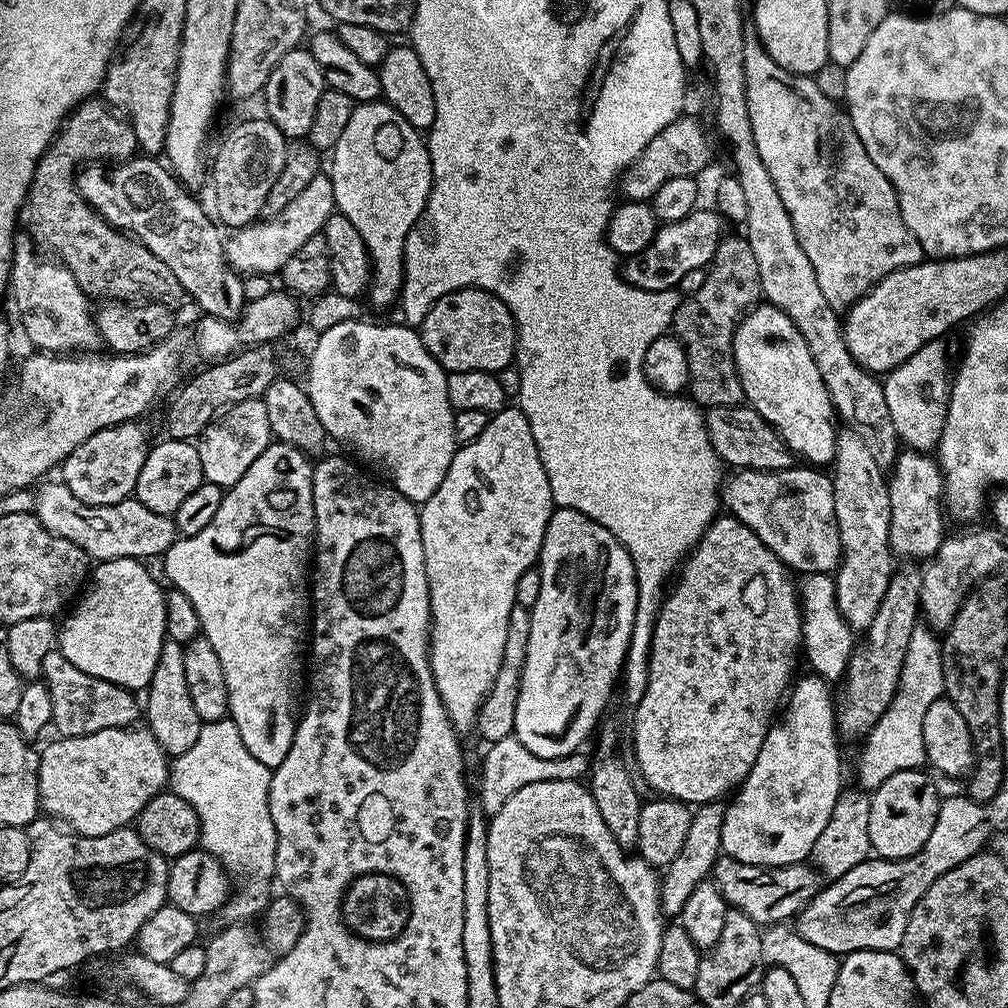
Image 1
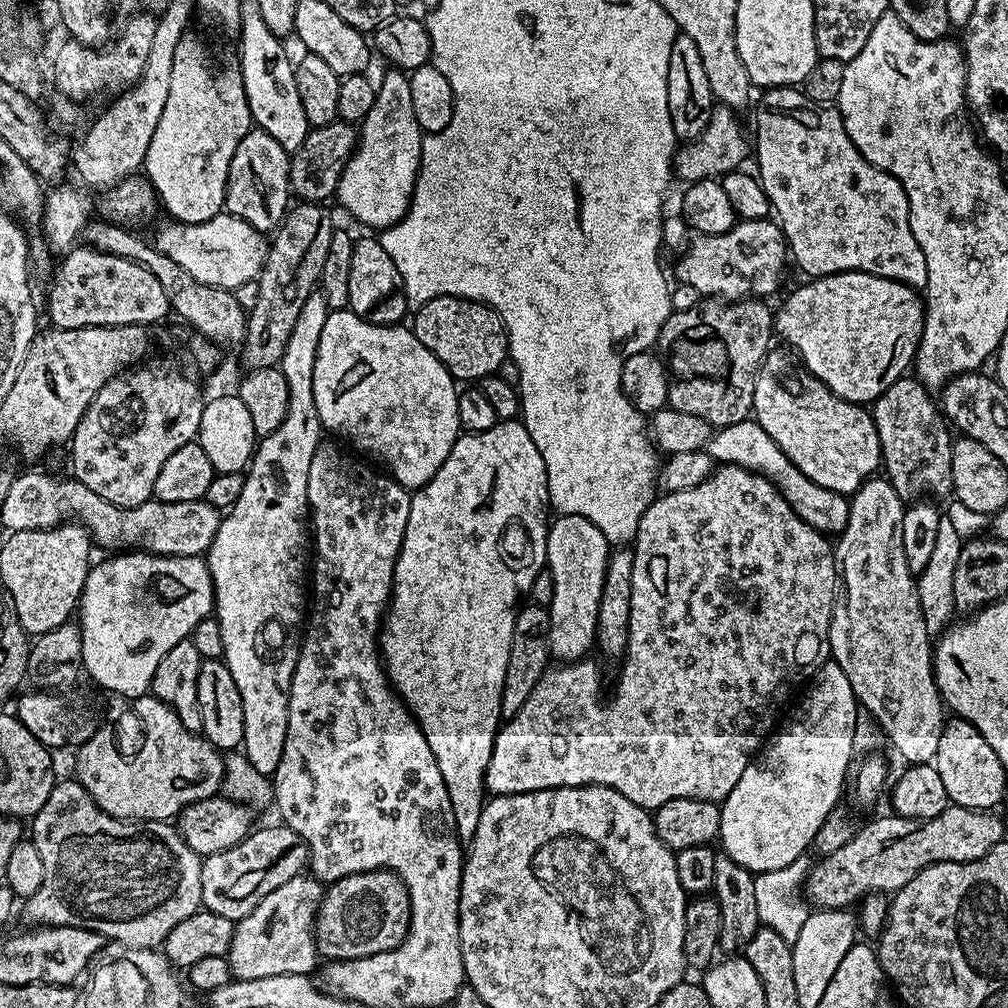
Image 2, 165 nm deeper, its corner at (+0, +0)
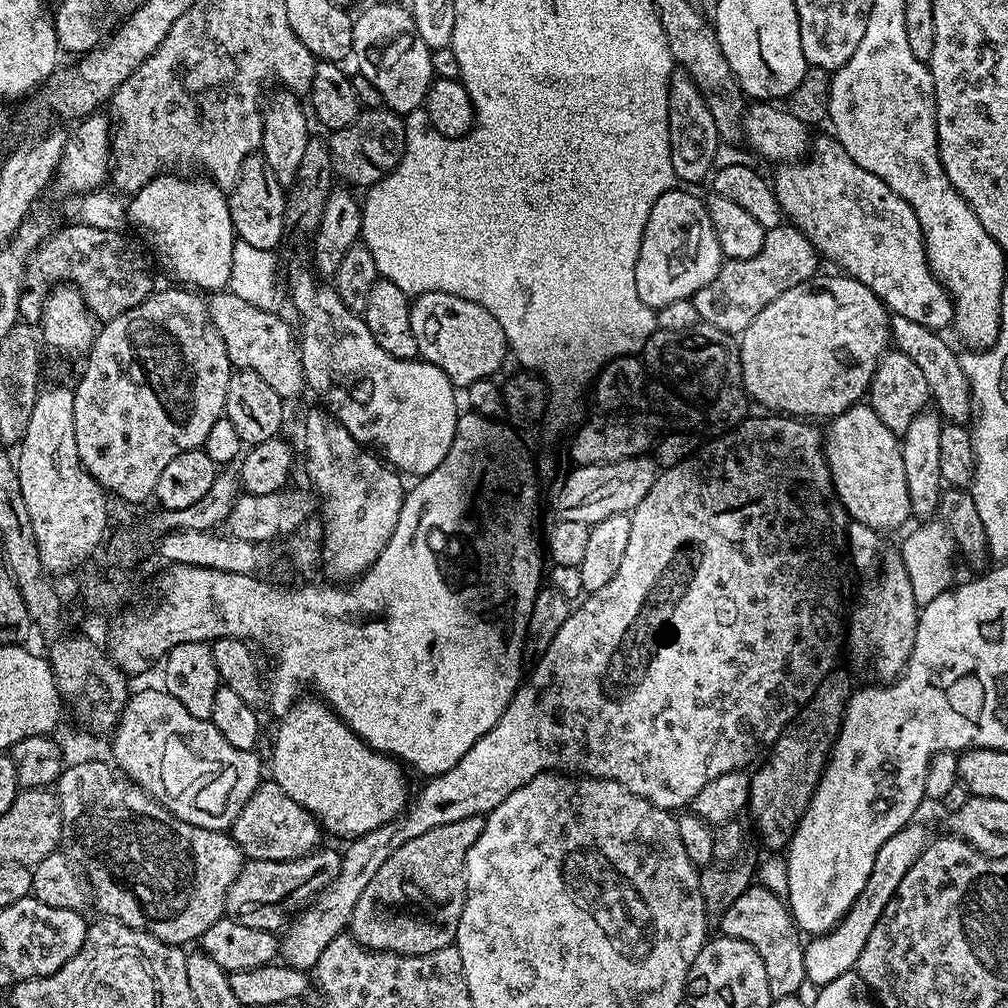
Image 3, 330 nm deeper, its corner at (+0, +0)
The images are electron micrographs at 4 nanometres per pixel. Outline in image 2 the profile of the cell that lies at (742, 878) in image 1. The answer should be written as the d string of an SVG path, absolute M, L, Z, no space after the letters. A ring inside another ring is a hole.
M949 806L929 820L911 820L895 814L880 816L857 827L846 846L838 846L834 854L811 865L803 895L817 909L847 909L869 894L894 894L931 864L974 862L1006 838L1004 824L996 814L992 810Z

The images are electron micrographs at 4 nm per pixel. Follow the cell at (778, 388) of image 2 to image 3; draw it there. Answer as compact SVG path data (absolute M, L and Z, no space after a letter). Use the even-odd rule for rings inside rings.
M857 402L842 414L831 417L832 424L823 437L824 454L833 472L833 484L847 515L877 530L900 528L914 513L910 504L910 486L906 484L906 465L902 462L901 437L891 432L882 418L867 403Z

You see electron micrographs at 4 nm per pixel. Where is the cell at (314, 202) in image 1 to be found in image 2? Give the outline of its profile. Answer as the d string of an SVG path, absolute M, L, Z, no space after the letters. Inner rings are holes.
M227 210L201 224L181 224L167 222L150 236L151 243L162 254L174 258L190 278L195 278L206 286L236 289L244 283L255 281L264 269L264 259L268 253L269 241L250 222L231 216Z

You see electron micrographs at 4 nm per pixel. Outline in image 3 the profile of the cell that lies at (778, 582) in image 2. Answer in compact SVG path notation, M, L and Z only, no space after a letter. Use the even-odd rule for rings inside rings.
M764 414L768 416L756 416L745 418L735 425L731 430L725 431L717 438L713 444L706 443L696 452L695 455L686 458L679 464L672 468L665 468L657 475L656 481L650 488L650 492L646 494L642 502L638 503L635 509L630 513L632 521L630 522L630 543L626 546L626 555L622 558L621 566L618 574L614 574L614 579L609 585L602 586L602 590L585 595L569 611L566 622L562 622L562 630L558 630L558 635L554 637L554 642L550 642L550 650L546 650L546 654L542 654L542 658L537 660L534 667L531 669L532 677L525 679L520 687L516 689L512 695L512 701L506 706L506 710L502 714L502 718L498 718L498 722L484 735L478 738L478 742L474 742L474 746L470 746L470 750L466 750L466 754L462 754L462 758L458 758L458 762L454 766L450 766L450 770L446 770L442 774L431 777L427 781L428 784L420 793L415 793L411 799L408 807L395 816L390 822L386 822L378 828L378 830L370 830L366 834L355 837L351 841L352 844L348 849L343 849L340 858L340 873L329 882L328 887L323 892L319 893L307 906L301 907L299 911L291 917L290 923L283 929L282 935L278 940L278 956L285 964L289 964L291 968L303 968L305 970L315 969L318 957L322 955L322 950L326 950L326 946L338 938L351 925L352 915L354 914L354 906L358 906L358 898L362 898L362 890L366 890L370 878L374 878L374 874L378 874L378 866L382 866L382 862L386 862L386 858L390 858L390 854L394 854L394 850L398 850L398 846L402 846L410 838L418 838L422 834L426 834L426 830L434 830L434 826L446 826L454 822L462 822L466 818L474 818L475 816L487 817L488 813L495 810L502 802L506 802L506 798L510 798L510 794L514 794L514 790L518 790L522 786L526 786L526 782L530 782L536 776L543 776L551 773L553 770L559 770L564 774L583 774L588 778L595 778L597 780L617 780L622 786L626 786L626 790L630 790L634 794L638 794L642 798L646 798L654 806L659 808L667 808L669 810L680 810L685 806L691 805L694 794L698 794L698 790L702 790L702 786L706 786L706 782L714 782L714 778L720 777L721 774L730 774L731 772L739 772L747 769L748 763L765 750L771 749L772 745L785 735L786 729L795 721L796 717L800 715L800 709L807 705L811 700L812 695L818 690L818 686L822 681L829 676L829 674L837 667L836 655L839 654L840 648L842 652L842 641L846 636L846 608L844 612L844 587L848 584L848 570L850 571L850 557L849 557L849 541L846 539L846 511L839 497L836 496L836 487L833 484L833 472L829 468L828 458L824 454L824 446L822 443L822 432L815 428L815 423L809 422L804 418L797 418L787 414Z

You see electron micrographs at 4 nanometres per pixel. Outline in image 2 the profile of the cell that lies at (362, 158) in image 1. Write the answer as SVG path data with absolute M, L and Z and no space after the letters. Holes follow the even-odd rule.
M400 70L388 71L392 72L378 80L374 106L358 125L358 143L342 170L335 194L358 223L375 230L396 224L408 213L422 150L422 133L410 99L408 76Z

